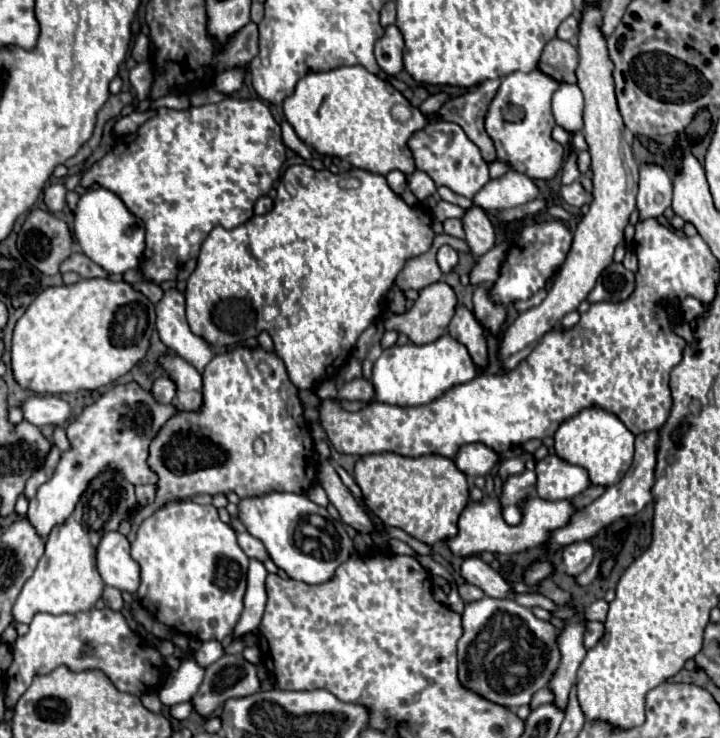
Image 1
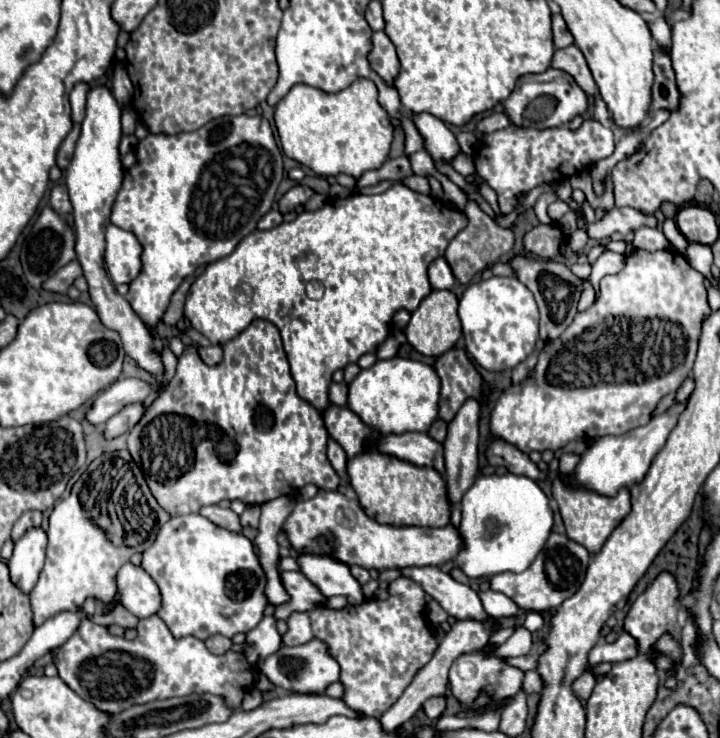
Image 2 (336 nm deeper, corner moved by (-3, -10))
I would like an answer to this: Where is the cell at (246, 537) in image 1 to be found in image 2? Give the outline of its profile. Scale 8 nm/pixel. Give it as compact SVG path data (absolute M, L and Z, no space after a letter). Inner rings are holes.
M280 572L280 578L282 578L282 584L286 588L286 592L292 592L292 600L290 604L286 606L280 606L274 614L276 620L286 620L290 616L290 612L298 610L298 612L304 612L304 610L314 610L318 606L322 606L326 602L326 598L318 592L318 588L300 572Z

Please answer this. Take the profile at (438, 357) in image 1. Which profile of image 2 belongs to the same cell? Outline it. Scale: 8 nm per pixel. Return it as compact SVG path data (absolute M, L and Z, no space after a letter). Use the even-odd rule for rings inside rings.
M410 358L378 360L374 366L360 370L348 386L348 408L382 434L428 432L430 424L438 418L438 400L440 376L436 376L432 366Z

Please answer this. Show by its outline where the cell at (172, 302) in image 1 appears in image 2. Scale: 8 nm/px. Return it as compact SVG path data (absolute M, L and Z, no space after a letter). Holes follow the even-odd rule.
M208 346L208 348L198 348L198 354L204 364L216 366L222 360L222 348L220 346Z

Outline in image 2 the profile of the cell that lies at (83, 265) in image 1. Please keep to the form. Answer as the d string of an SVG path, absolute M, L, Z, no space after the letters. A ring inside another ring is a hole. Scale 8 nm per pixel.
M72 260L70 264L66 264L64 268L60 268L54 276L50 276L42 288L50 290L50 292L58 292L58 294L66 294L68 288L74 284L74 280L82 276L82 266L78 260Z

